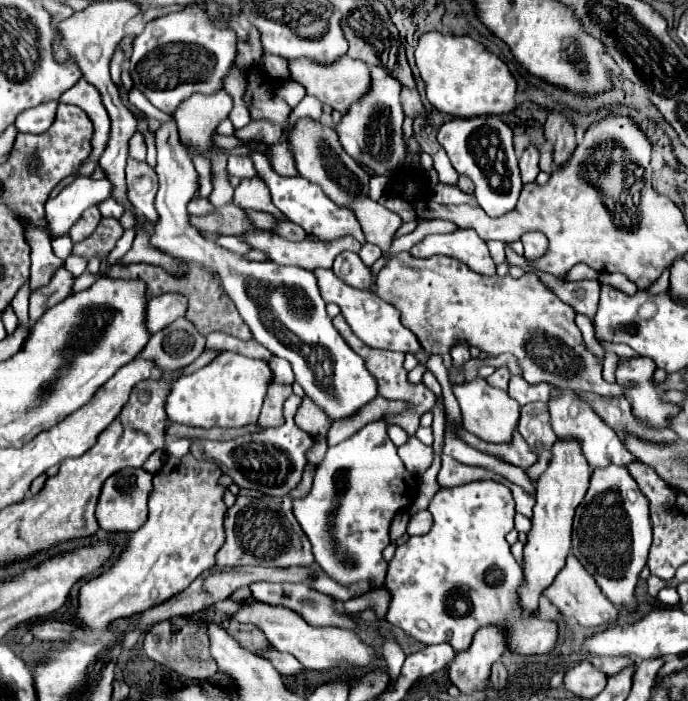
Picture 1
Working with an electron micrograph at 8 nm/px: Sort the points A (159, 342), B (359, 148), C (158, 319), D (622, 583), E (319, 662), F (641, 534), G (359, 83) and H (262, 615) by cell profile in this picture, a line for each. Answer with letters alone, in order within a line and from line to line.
A
B
C
D F
E H
G

